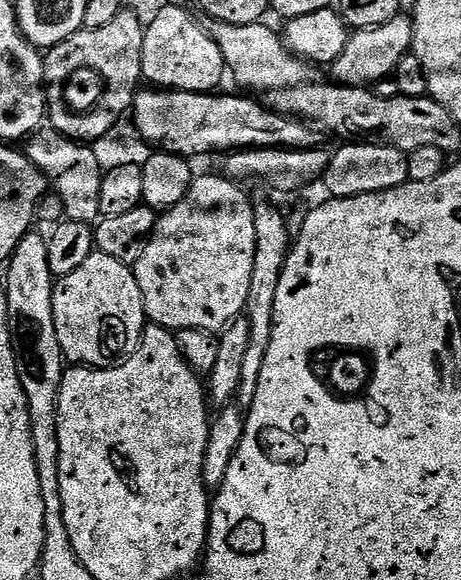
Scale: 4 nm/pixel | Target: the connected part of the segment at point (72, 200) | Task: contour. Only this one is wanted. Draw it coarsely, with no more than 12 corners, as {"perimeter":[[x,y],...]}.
{"perimeter":[[47,125],[26,157],[72,223],[100,218],[96,148]]}

